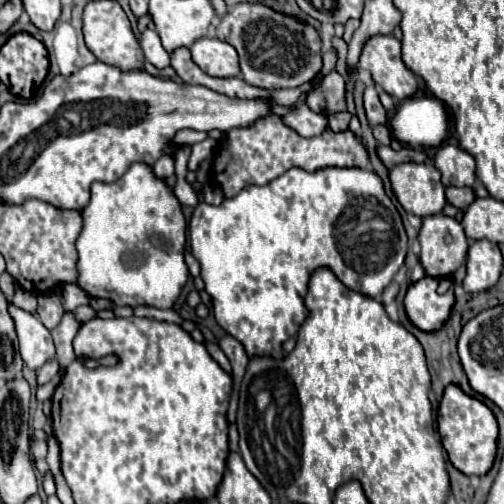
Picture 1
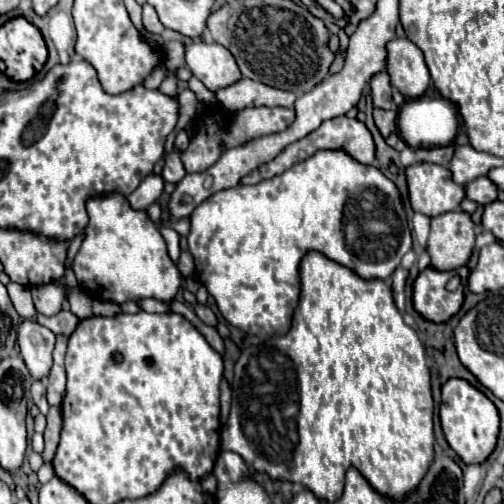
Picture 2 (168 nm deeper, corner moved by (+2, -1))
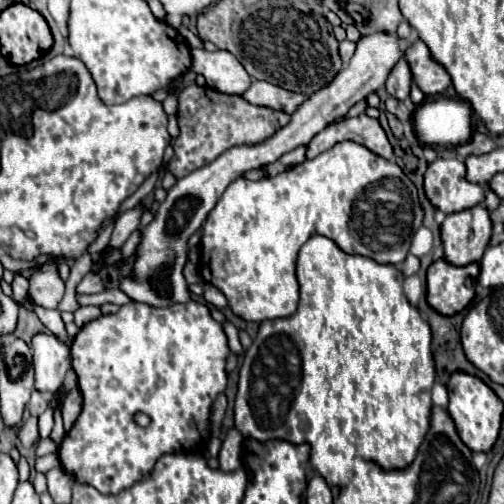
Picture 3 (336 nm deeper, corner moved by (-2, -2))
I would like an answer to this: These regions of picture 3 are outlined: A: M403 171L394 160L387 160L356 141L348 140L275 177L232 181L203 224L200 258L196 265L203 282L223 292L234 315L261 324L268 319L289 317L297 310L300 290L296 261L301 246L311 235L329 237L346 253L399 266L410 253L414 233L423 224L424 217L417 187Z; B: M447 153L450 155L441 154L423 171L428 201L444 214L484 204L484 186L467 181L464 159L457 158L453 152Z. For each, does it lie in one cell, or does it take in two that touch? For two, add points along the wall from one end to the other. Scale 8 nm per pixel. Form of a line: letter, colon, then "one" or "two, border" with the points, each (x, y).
A: one
B: one

